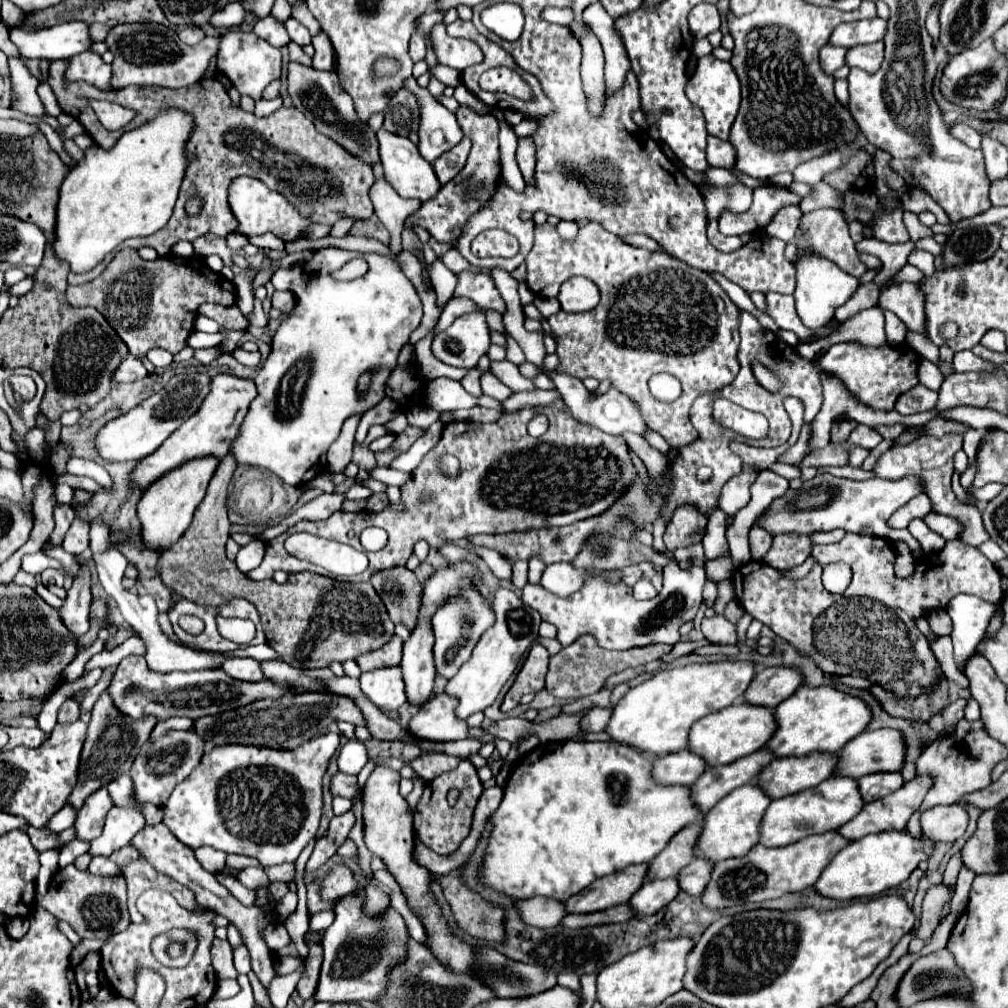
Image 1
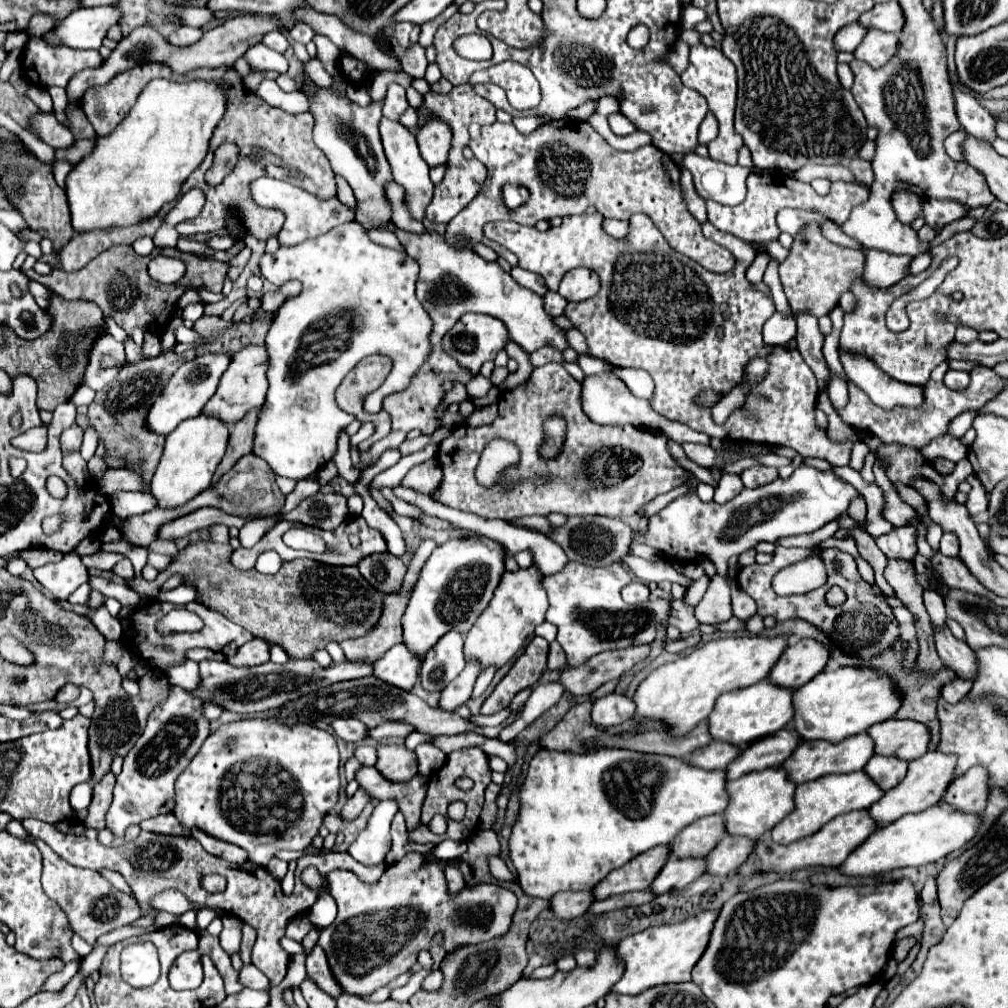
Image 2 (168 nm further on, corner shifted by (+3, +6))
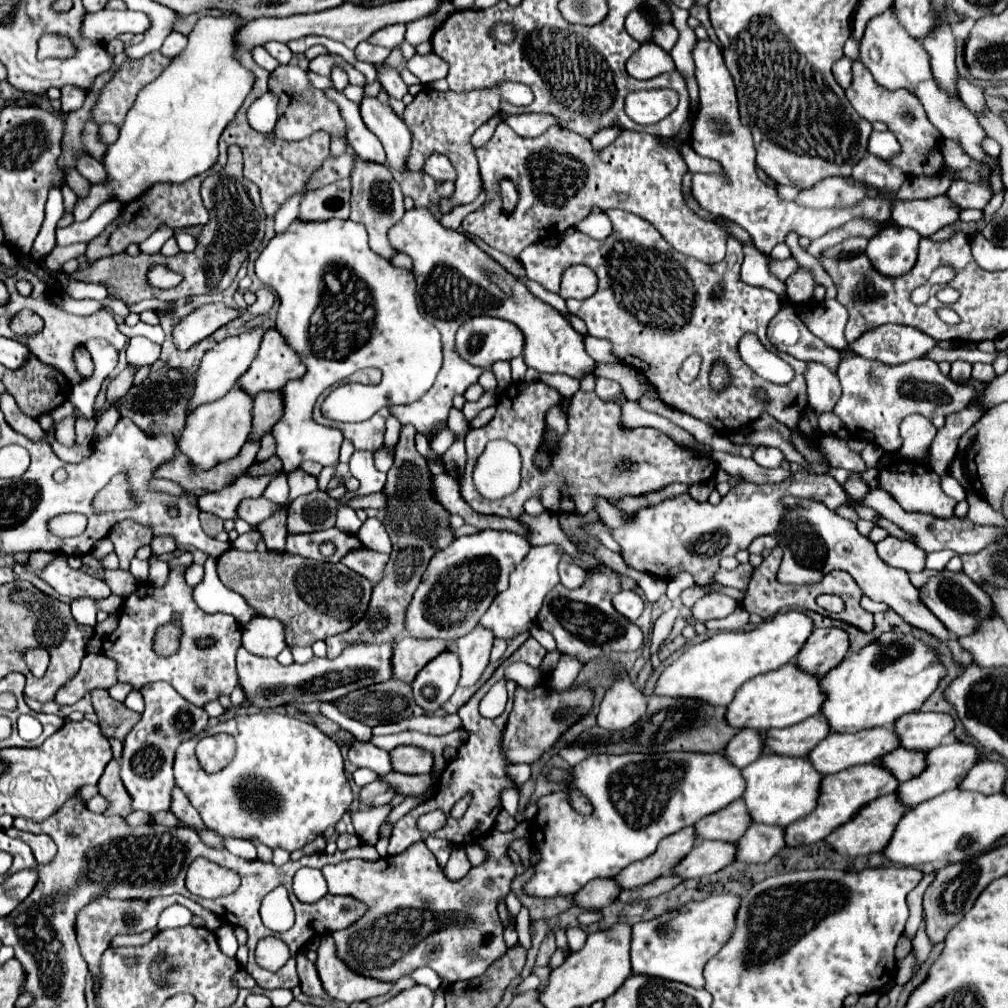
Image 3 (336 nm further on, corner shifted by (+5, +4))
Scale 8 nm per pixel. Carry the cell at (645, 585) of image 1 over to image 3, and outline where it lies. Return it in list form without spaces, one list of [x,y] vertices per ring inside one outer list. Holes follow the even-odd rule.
[[[620,591],[620,593],[616,593],[614,599],[612,599],[612,605],[628,621],[636,621],[642,615],[642,609],[644,609],[644,601],[636,591]]]

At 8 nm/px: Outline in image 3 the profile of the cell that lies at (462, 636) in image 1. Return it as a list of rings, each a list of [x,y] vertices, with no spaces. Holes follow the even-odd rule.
[[[454,651],[432,659],[414,679],[414,701],[424,713],[440,709],[454,693],[460,679],[460,661]]]

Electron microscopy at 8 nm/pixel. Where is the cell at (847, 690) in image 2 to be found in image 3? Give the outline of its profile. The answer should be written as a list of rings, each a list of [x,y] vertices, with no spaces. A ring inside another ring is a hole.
[[[882,633],[858,653],[848,653],[836,669],[822,677],[822,689],[826,691],[822,713],[832,731],[838,733],[892,727],[902,715],[920,711],[922,703],[936,691],[944,677],[946,667],[928,643],[916,639],[912,633]]]

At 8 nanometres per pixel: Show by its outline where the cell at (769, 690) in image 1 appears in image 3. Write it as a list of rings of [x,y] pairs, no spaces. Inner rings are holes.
[[[832,627],[832,629],[814,629],[812,637],[808,637],[808,645],[804,645],[804,653],[796,659],[796,663],[816,675],[826,675],[834,669],[848,653],[850,639],[848,633]]]

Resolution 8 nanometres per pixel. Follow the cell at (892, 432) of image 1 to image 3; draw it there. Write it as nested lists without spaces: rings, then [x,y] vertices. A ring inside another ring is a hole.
[[[854,355],[840,363],[838,379],[842,383],[842,397],[836,403],[836,415],[850,429],[852,437],[866,441],[872,441],[874,437],[876,445],[888,453],[896,453],[902,447],[898,429],[904,417],[920,413],[940,429],[950,413],[964,409],[976,397],[976,391],[970,385],[956,385],[950,377],[942,375],[938,365],[930,359],[886,365]]]

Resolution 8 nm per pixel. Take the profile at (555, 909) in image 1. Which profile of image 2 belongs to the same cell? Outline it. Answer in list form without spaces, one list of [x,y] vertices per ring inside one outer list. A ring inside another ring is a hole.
[[[564,891],[564,893],[556,893],[550,899],[550,909],[558,919],[574,919],[578,915],[584,915],[586,907],[590,907],[592,901],[594,899],[590,891],[576,891],[576,893]]]

